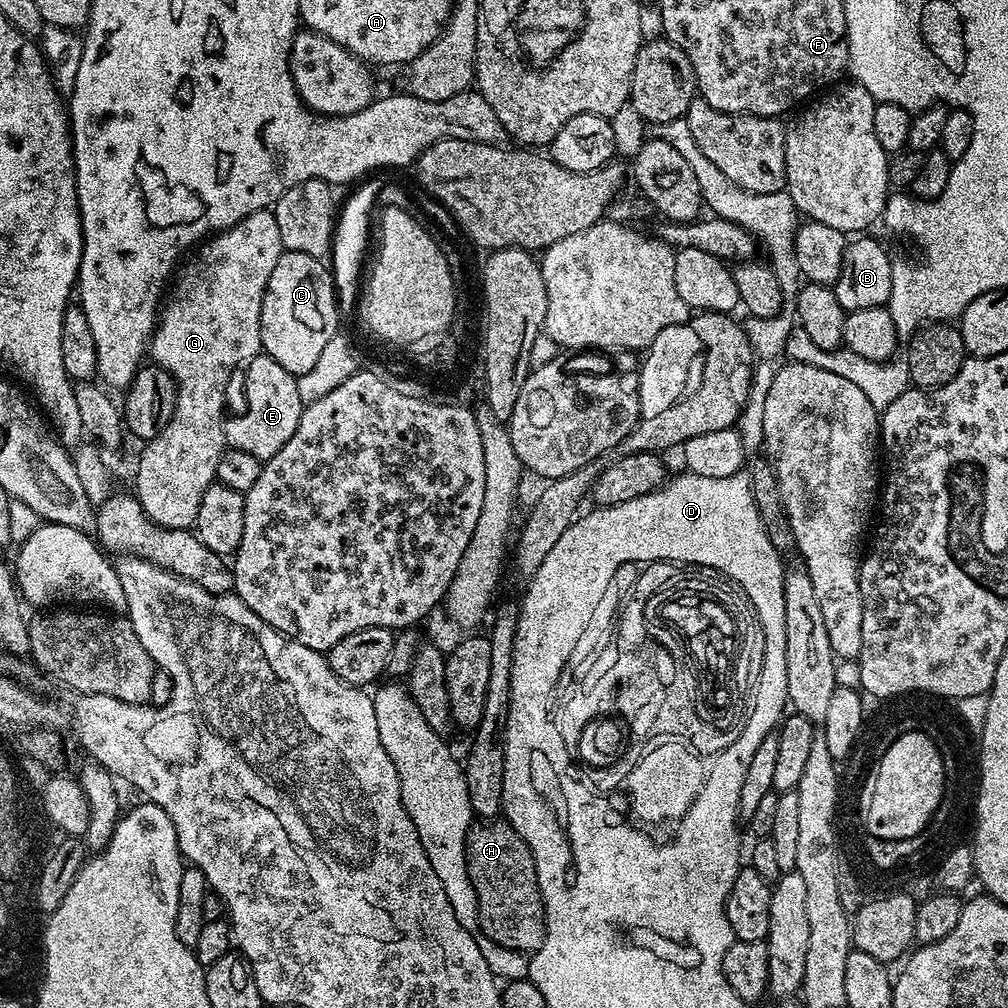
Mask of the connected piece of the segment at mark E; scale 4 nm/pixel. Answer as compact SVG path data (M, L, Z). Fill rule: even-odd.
M266 355L255 356L247 361L244 372L244 400L248 405L237 416L229 415L224 422L224 442L227 447L246 450L260 461L270 459L298 430L302 405L298 398L296 377L291 376L274 358Z

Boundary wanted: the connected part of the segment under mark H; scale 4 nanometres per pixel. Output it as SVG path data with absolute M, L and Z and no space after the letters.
M497 818L491 822L476 822L471 825L468 831L468 837L465 838L465 856L466 866L469 870L470 882L473 884L474 892L477 895L477 914L480 919L479 931L483 933L485 937L492 940L502 941L503 947L510 950L512 947L516 947L518 951L525 952L525 954L531 954L536 951L540 946L541 939L545 933L544 931L544 899L540 897L540 887L536 881L536 867L534 866L534 858L532 857L532 851L526 846L526 842L520 837L512 825L505 822L503 819Z

